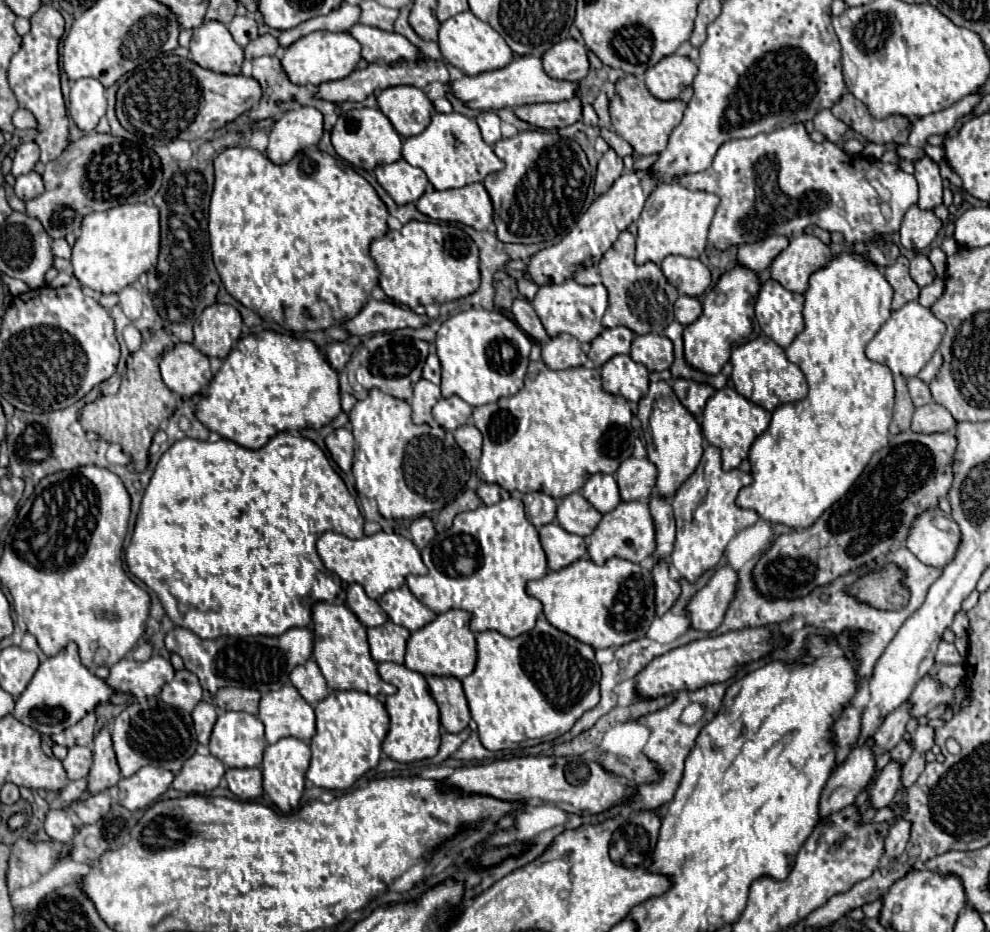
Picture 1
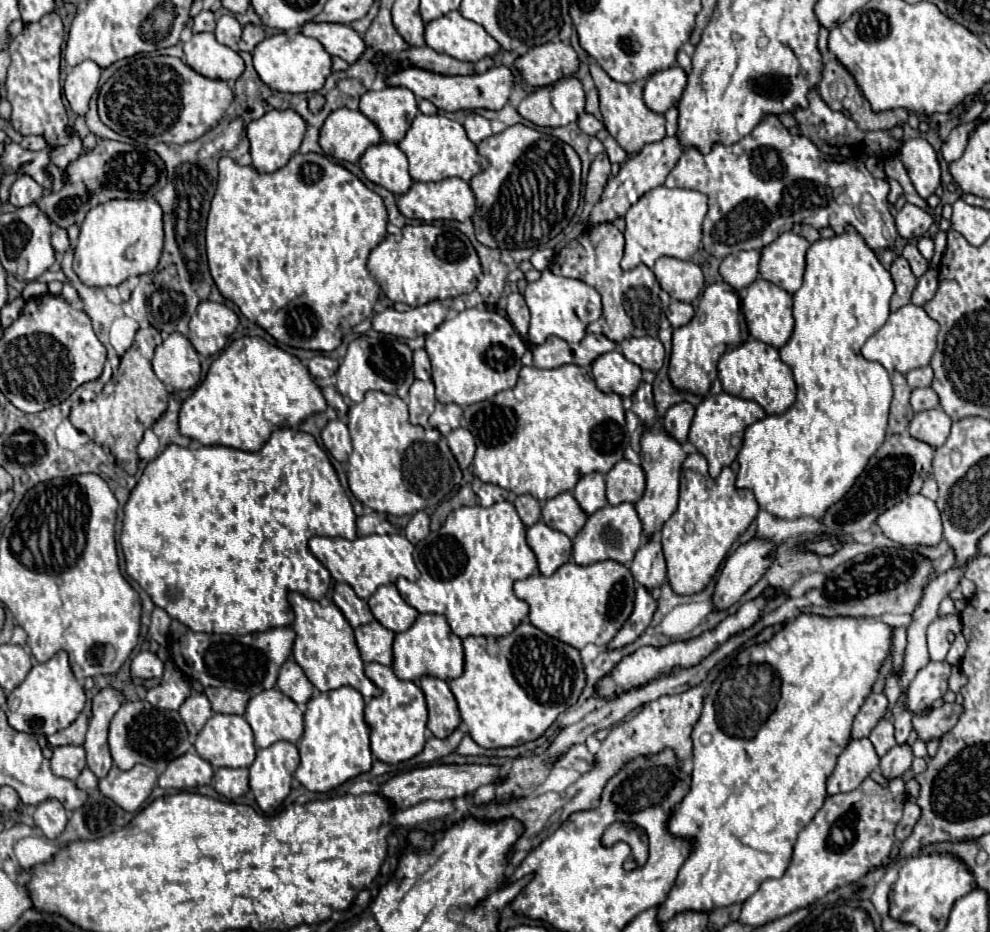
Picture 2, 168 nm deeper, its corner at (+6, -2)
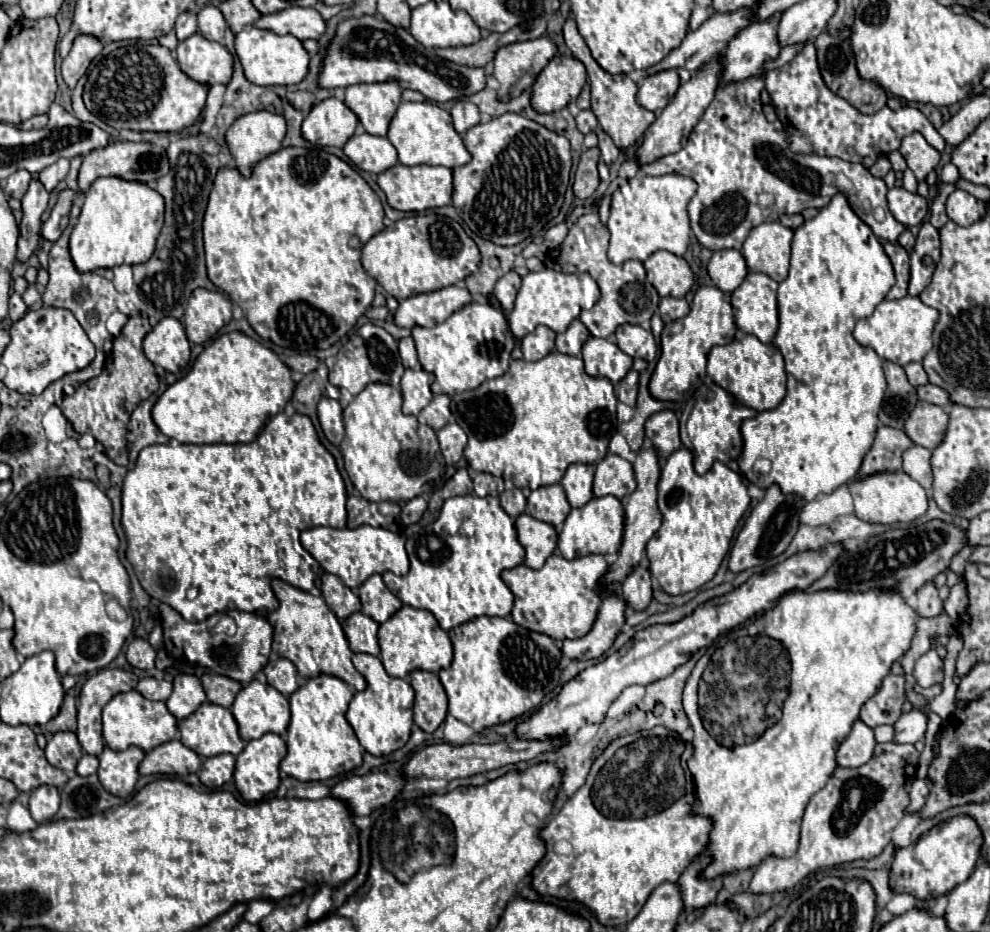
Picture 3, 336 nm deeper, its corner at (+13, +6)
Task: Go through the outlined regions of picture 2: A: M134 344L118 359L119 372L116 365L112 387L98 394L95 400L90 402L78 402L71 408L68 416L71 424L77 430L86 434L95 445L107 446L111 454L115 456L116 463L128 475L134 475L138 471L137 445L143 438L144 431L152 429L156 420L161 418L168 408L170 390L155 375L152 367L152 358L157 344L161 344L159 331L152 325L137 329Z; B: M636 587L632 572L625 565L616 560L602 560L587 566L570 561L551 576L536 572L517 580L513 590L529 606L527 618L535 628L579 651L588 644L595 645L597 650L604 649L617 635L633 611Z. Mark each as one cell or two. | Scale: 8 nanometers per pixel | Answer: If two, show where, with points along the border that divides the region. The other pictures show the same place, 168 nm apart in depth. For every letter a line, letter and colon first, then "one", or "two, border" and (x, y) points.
A: one
B: one

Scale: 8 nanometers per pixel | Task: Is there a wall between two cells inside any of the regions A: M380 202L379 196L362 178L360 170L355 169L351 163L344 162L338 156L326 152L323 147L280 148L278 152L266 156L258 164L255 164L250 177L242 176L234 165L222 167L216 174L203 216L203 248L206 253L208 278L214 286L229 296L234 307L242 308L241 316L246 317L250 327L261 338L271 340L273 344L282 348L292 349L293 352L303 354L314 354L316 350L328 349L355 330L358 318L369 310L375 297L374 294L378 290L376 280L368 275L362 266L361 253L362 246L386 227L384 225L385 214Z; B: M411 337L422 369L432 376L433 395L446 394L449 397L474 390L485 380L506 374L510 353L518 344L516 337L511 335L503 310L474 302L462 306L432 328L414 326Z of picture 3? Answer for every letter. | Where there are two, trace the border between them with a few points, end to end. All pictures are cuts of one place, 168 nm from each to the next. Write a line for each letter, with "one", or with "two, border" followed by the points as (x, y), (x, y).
A: one
B: one

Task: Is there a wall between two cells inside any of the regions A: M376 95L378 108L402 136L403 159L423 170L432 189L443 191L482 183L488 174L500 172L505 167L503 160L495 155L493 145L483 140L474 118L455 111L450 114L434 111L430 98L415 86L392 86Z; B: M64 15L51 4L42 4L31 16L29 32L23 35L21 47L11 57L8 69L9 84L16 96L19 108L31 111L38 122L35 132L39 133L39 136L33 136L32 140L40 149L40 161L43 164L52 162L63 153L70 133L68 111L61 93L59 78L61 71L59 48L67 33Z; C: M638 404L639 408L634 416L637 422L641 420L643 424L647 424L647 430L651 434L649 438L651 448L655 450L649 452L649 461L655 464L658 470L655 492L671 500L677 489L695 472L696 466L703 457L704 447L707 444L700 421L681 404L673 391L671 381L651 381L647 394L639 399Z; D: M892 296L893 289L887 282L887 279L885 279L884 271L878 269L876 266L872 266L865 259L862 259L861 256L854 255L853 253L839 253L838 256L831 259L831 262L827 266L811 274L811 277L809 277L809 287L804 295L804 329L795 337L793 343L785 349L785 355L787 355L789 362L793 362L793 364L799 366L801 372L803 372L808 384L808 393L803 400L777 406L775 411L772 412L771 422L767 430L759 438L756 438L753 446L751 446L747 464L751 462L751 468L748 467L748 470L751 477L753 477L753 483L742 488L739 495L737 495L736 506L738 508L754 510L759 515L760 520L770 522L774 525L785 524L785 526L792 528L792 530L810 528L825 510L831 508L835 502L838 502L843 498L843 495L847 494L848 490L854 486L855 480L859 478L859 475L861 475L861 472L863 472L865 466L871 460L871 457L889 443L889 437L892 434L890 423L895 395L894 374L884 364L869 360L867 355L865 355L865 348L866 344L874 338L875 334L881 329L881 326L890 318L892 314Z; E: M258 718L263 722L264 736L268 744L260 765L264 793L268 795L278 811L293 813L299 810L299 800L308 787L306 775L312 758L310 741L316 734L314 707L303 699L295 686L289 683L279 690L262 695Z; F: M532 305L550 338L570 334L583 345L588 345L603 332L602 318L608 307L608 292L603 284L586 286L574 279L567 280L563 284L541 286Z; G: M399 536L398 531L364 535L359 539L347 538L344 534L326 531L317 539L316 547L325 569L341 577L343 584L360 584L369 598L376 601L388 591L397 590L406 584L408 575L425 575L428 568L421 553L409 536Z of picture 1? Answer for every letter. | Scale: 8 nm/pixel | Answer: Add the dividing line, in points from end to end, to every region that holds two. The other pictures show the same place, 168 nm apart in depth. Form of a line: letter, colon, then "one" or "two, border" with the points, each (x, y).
A: two, border (434, 111), (422, 131), (403, 140)
B: one
C: one
D: one
E: two, border (309, 743), (297, 737), (287, 736), (281, 737), (268, 745)
F: one
G: one

